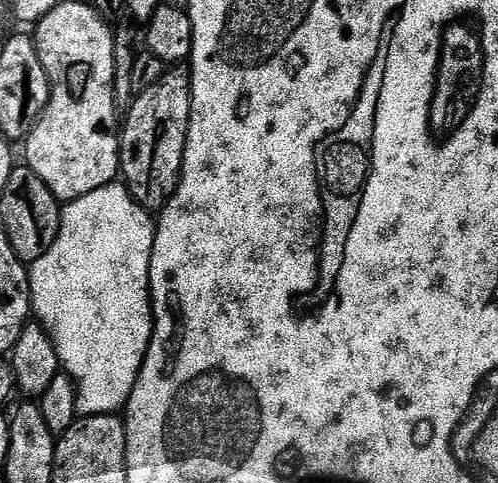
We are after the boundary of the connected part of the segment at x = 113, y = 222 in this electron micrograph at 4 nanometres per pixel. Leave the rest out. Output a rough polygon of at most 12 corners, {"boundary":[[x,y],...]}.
{"boundary":[[64,203],[30,261],[75,411],[126,405],[153,327],[148,209]]}

